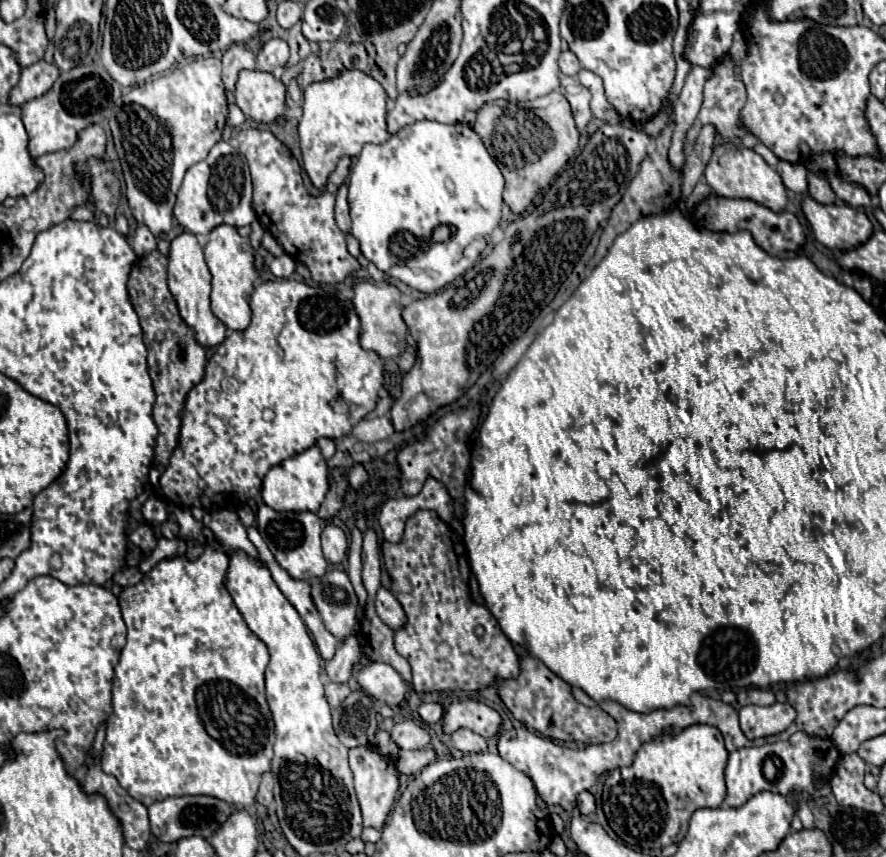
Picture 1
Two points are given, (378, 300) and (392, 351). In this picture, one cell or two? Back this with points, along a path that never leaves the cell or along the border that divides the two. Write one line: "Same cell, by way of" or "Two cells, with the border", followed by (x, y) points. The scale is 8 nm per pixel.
Same cell, by way of (383, 326)

